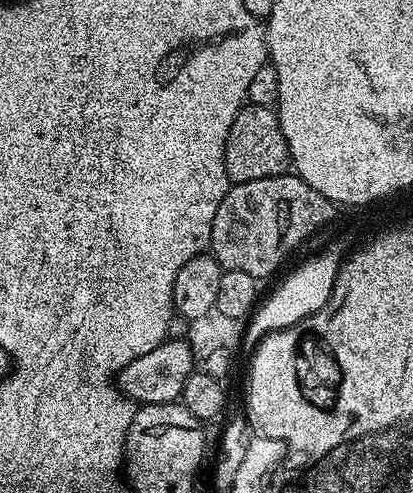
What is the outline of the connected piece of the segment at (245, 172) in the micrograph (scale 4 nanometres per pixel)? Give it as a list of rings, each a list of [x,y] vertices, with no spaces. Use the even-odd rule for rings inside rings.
[[[245,103],[228,130],[224,162],[235,184],[252,182],[256,178],[281,176],[291,167],[288,142],[280,130],[277,111],[273,107],[265,108],[259,104]]]

